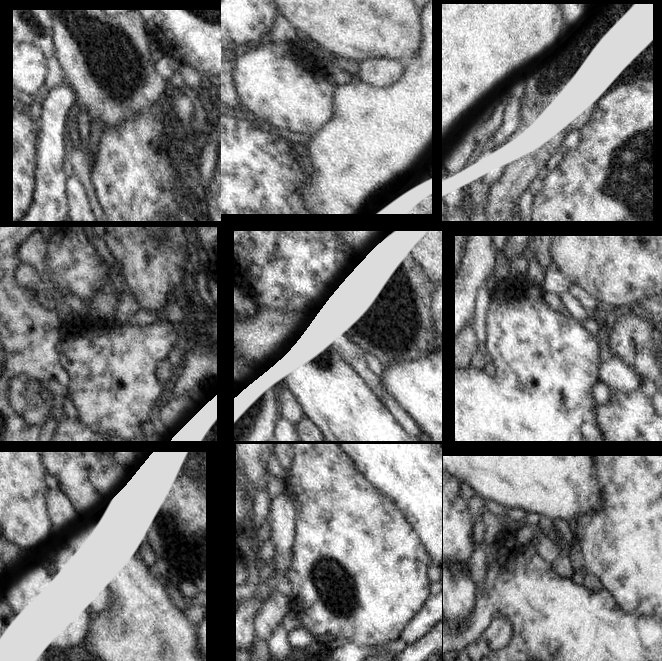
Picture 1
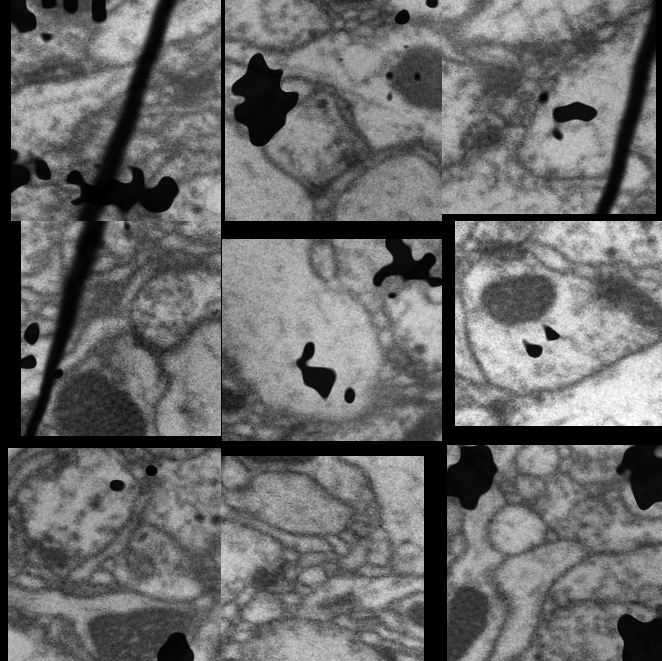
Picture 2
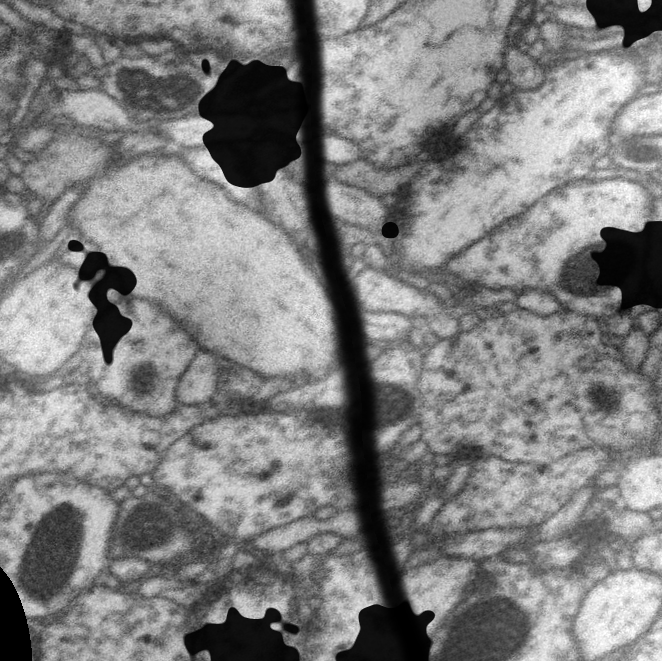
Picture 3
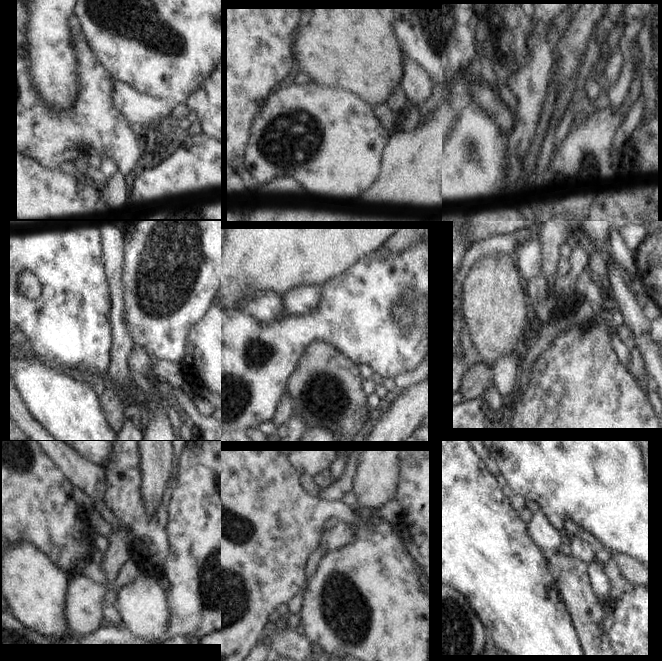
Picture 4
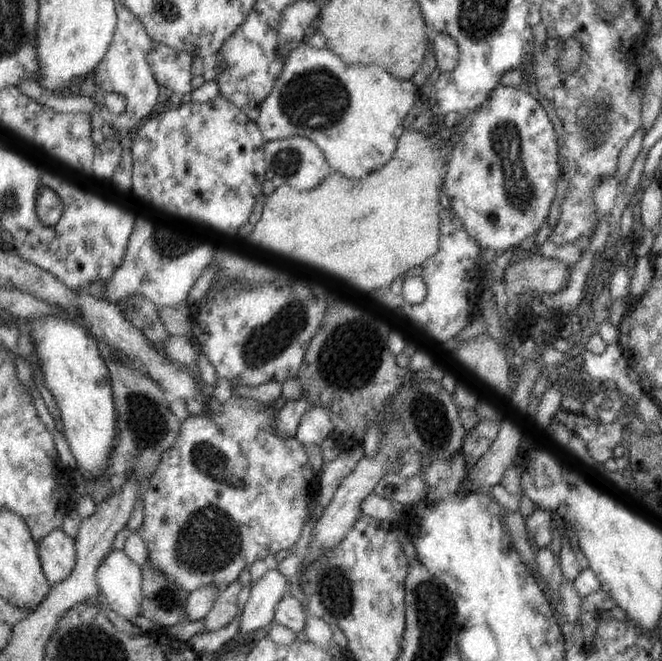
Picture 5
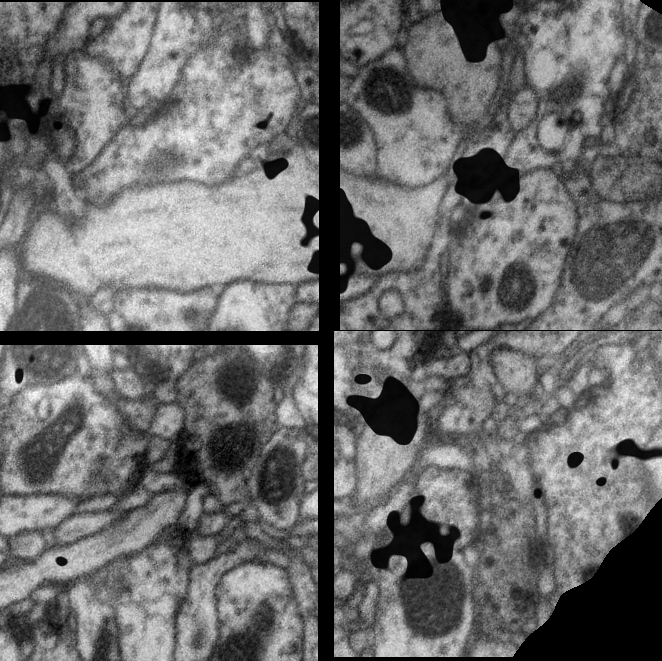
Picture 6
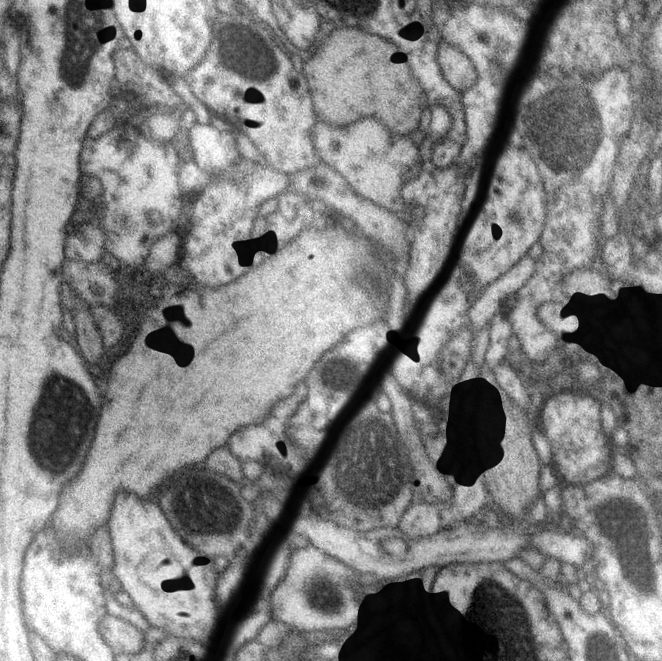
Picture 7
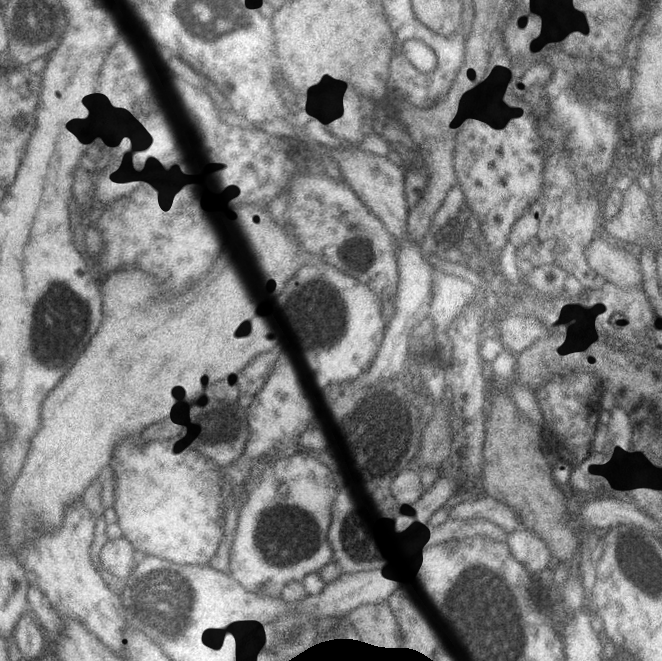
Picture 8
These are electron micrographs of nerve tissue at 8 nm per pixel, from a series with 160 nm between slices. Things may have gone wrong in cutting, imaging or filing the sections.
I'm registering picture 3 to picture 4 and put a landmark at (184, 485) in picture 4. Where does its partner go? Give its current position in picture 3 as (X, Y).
(516, 448)

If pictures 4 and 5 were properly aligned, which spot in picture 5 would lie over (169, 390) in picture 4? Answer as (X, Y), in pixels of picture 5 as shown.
(166, 337)

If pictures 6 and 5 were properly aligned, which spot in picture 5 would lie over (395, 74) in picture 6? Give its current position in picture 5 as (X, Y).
(314, 82)

